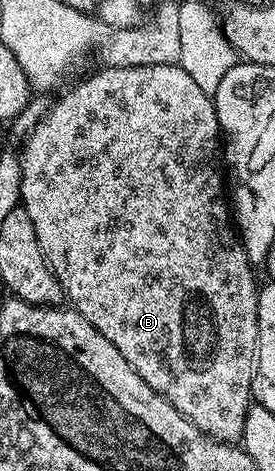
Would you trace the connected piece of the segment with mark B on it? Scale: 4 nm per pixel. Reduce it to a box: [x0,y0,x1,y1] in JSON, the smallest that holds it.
[19,64,259,443]

